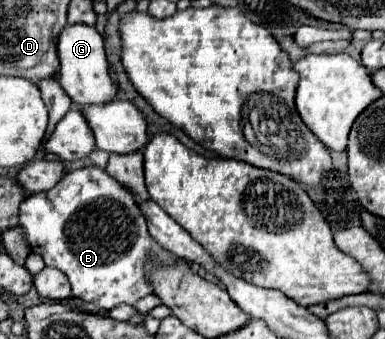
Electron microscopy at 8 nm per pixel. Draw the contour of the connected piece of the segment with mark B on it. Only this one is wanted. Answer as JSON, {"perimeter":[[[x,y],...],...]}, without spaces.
{"perimeter":[[[96,166],[72,170],[52,190],[30,194],[20,204],[20,228],[24,228],[32,252],[40,254],[46,266],[54,266],[68,276],[72,284],[72,294],[84,302],[100,306],[102,310],[112,310],[120,304],[134,306],[140,298],[154,292],[144,270],[148,258],[152,258],[156,266],[172,266],[180,260],[170,250],[164,250],[148,234],[144,214],[140,214],[140,208],[136,206],[132,194],[122,184],[118,184],[106,170]]]}

